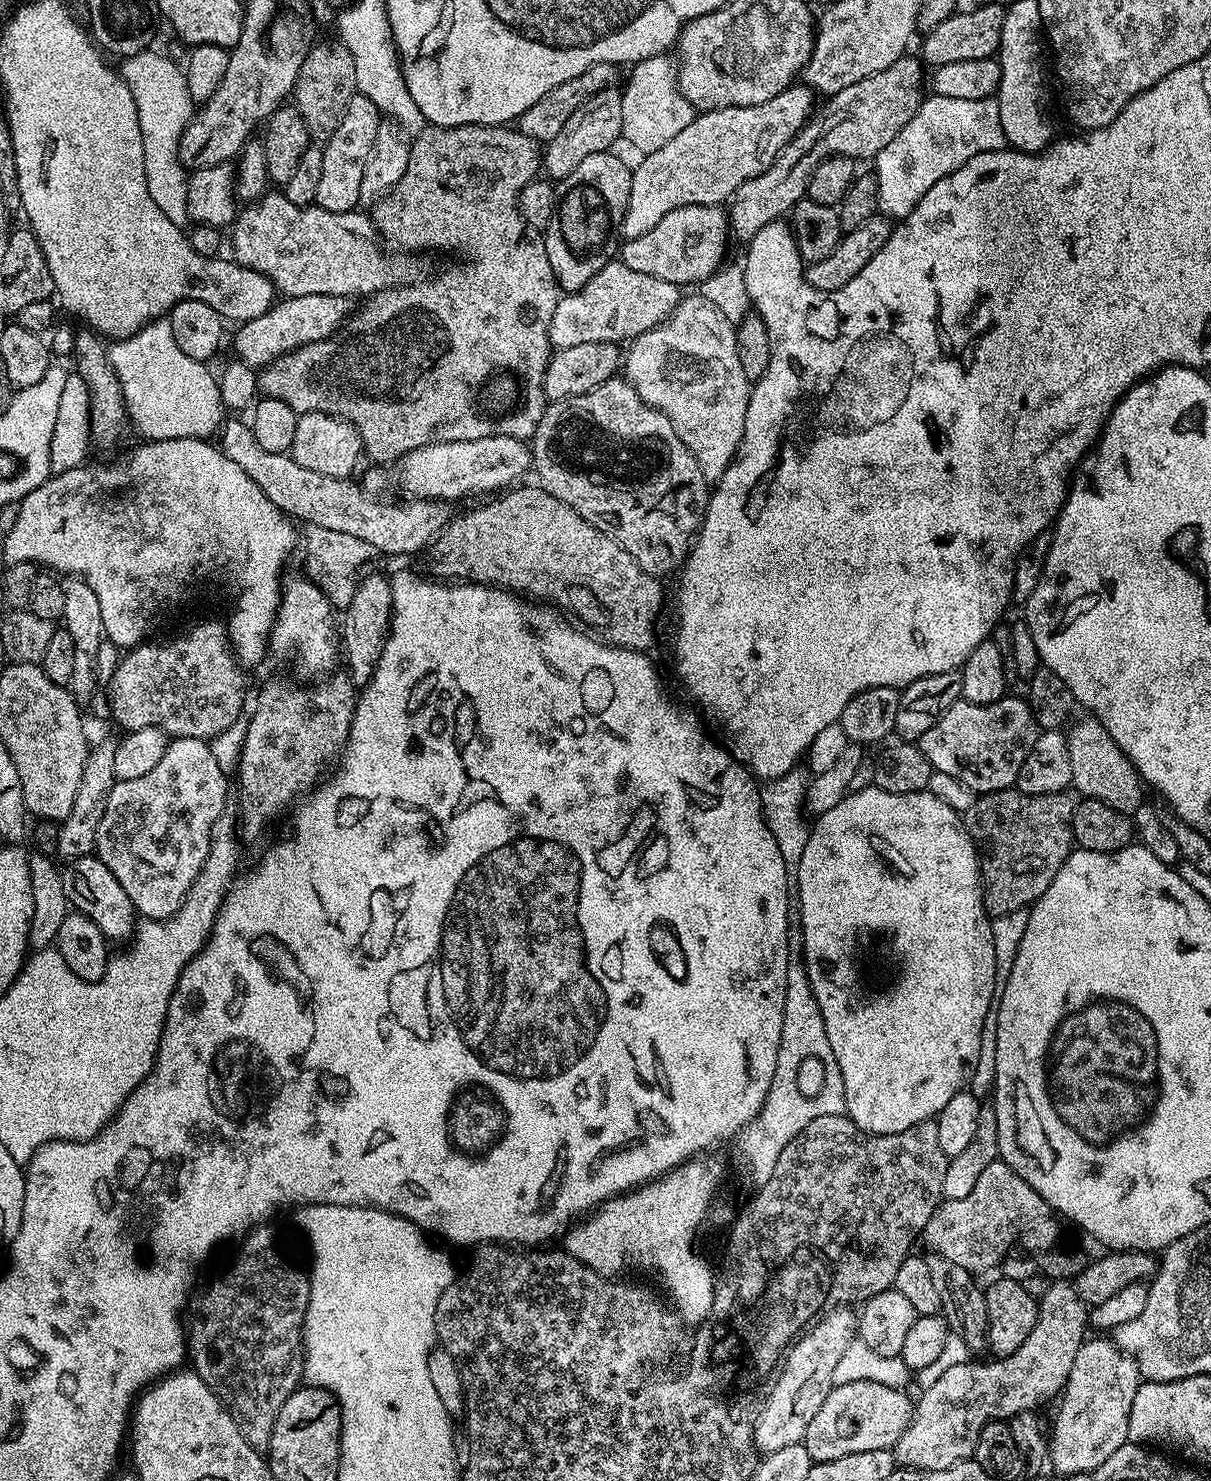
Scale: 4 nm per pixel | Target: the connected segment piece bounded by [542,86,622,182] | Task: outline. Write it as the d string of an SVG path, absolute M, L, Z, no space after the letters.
M619 87L603 88L598 94L594 94L590 98L586 98L586 102L582 102L582 106L578 106L578 110L574 110L574 114L570 114L570 118L566 118L566 126L562 126L562 130L558 130L558 134L554 134L552 140L547 141L546 147L542 152L542 168L553 181L559 182L564 180L576 169L582 162L582 158L590 158L590 154L598 154L599 152L609 151L615 140L619 141L622 137L622 92Z

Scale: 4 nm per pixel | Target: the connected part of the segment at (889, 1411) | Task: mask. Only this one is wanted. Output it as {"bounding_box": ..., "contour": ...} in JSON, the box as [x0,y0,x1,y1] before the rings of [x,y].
{"bounding_box":[802,1380,914,1462],"contour":[[[846,1380],[837,1383],[826,1394],[826,1402],[822,1402],[810,1426],[806,1426],[802,1441],[806,1454],[810,1454],[813,1462],[830,1462],[845,1454],[892,1449],[914,1415],[914,1400],[908,1394],[898,1388],[882,1386],[882,1382]]]}

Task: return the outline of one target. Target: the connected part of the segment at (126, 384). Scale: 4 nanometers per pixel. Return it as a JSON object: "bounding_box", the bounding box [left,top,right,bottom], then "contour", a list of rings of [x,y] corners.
{"bounding_box":[108,318,226,441],"contour":[[[167,318],[151,320],[142,330],[125,340],[108,344],[108,357],[118,376],[124,395],[124,408],[128,412],[131,427],[141,432],[145,441],[173,440],[174,438],[208,438],[221,427],[226,416],[226,407],[220,397],[220,385],[217,377],[212,377],[209,365],[202,360],[186,358],[178,342],[174,342],[174,333],[170,331]]]}

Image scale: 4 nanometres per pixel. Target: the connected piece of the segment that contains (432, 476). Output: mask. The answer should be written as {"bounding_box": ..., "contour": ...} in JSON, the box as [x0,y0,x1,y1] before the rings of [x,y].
{"bounding_box":[403,436,531,502],"contour":[[[487,436],[466,442],[427,444],[403,456],[404,488],[416,498],[453,502],[467,492],[495,493],[507,489],[519,481],[516,479],[524,471],[529,471],[531,463],[529,445],[525,441],[515,440],[513,436]]]}

